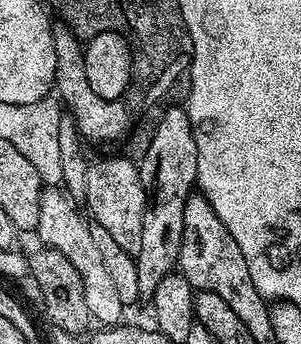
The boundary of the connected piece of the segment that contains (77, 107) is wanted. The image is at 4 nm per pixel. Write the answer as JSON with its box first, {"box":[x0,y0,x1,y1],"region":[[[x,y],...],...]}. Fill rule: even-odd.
{"box":[54,28,132,144],"region":[[[54,28],[54,45],[56,46],[56,74],[54,88],[59,101],[68,109],[68,114],[78,125],[78,134],[83,141],[94,144],[110,144],[118,140],[130,128],[132,113],[122,100],[100,98],[88,83],[88,74],[84,74],[84,44],[69,28]]]}

